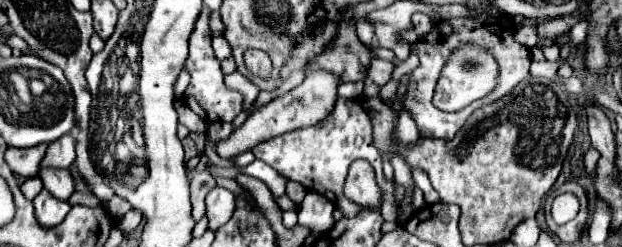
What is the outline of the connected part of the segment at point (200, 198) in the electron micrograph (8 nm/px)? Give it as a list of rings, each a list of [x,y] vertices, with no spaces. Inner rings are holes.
[[[209,170],[195,172],[191,178],[191,202],[193,202],[193,218],[201,220],[205,214],[205,196],[209,190],[215,188],[215,178],[209,174]]]

